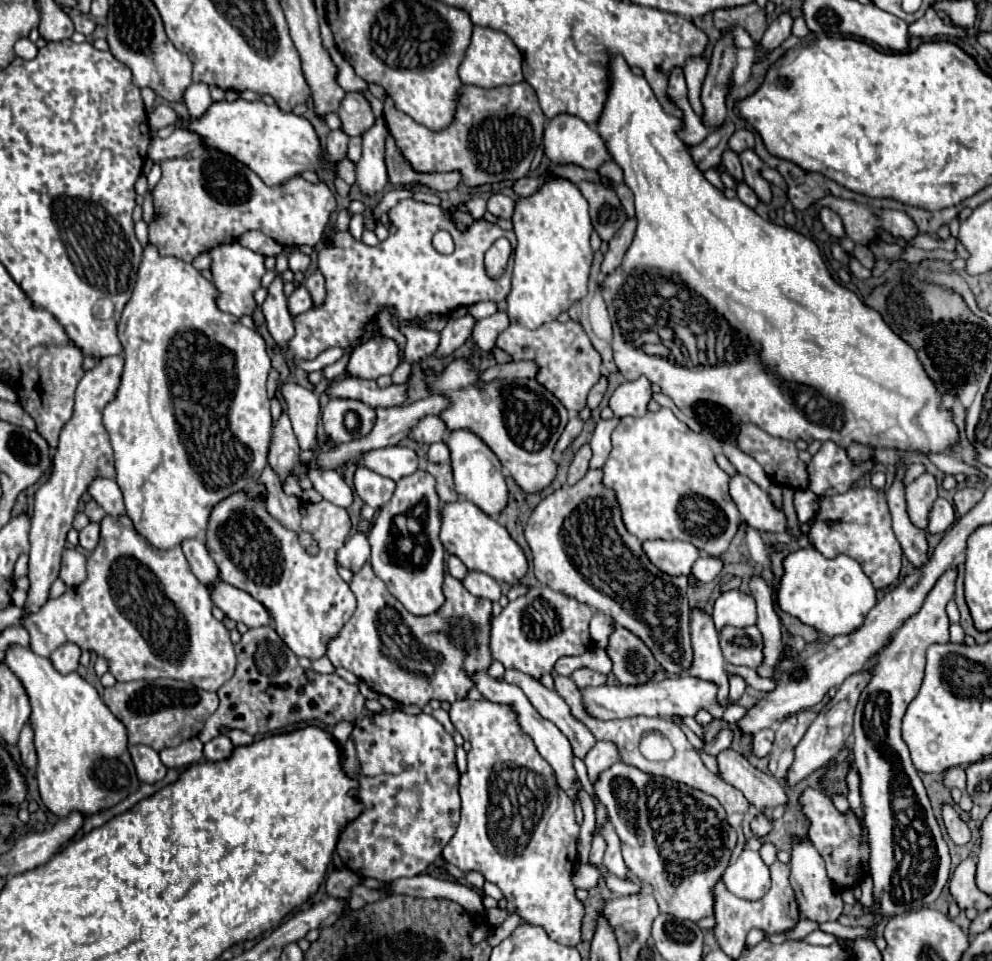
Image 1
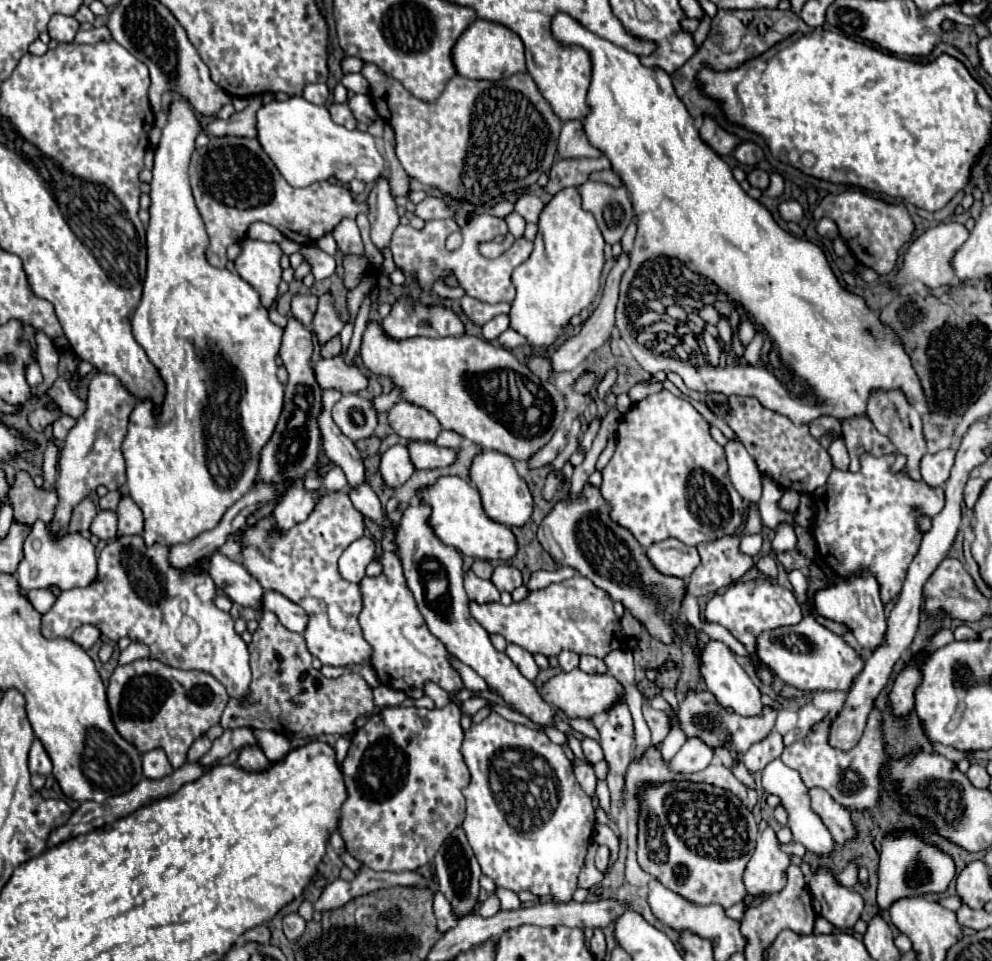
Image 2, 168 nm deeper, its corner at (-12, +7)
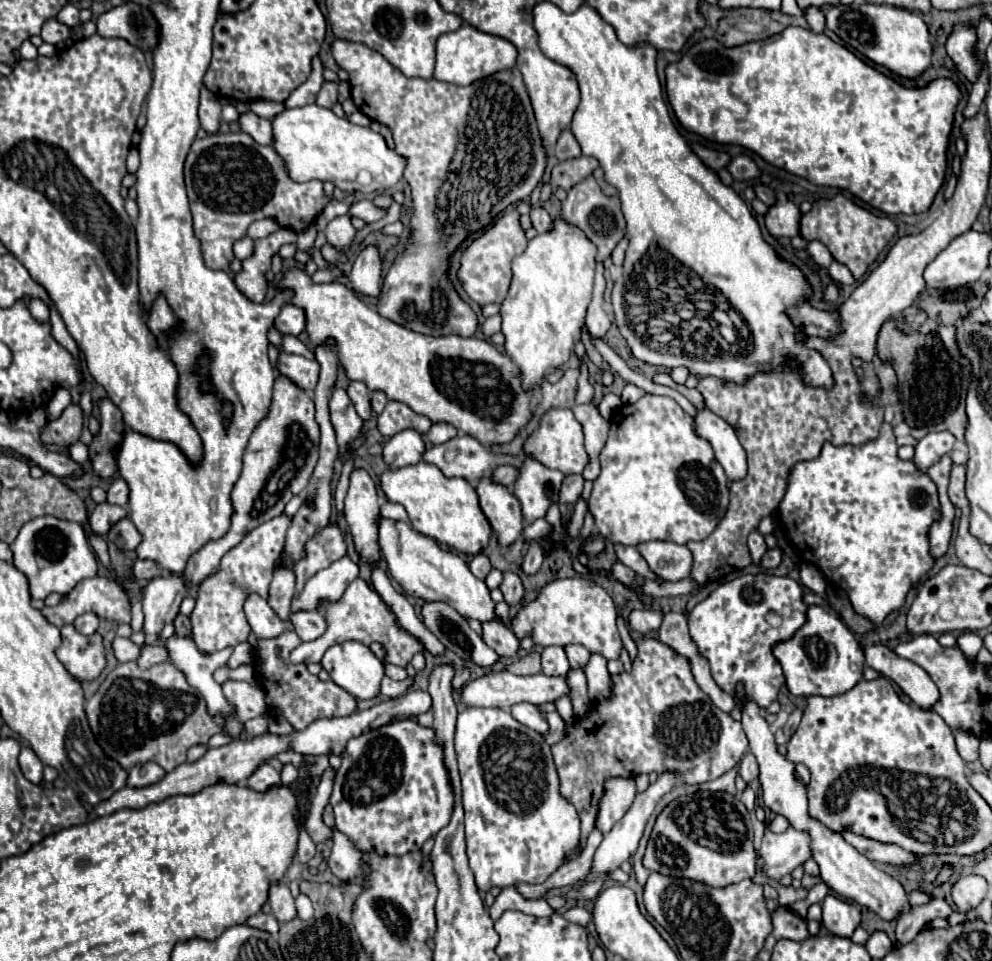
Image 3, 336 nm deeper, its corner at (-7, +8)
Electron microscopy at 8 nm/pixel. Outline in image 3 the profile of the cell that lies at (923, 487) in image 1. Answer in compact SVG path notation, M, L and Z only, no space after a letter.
M940 431L940 433L928 433L924 439L916 443L916 455L914 461L920 469L928 469L936 459L952 451L956 439L950 431Z

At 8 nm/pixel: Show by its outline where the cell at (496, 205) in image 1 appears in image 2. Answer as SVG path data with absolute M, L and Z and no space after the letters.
M521 194L515 202L515 212L521 214L527 222L537 222L541 208L543 208L543 202L533 194Z

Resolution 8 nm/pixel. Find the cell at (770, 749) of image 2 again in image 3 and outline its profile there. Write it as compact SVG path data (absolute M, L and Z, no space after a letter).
M746 753L740 761L740 769L738 769L740 777L746 781L746 783L752 783L754 779L758 779L758 767L756 767L756 757L752 753Z

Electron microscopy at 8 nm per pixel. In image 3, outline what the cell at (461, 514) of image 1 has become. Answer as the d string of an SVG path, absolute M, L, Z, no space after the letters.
M420 461L416 465L384 471L380 475L380 485L388 501L400 503L408 511L410 523L418 533L470 555L478 555L488 545L492 527L480 511L478 495L468 481L450 479L436 465Z

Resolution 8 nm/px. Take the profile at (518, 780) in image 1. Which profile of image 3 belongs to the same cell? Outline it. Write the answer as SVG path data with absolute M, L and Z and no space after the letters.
M464 709L456 721L456 755L462 779L466 853L480 891L512 887L512 883L542 883L556 871L566 855L580 843L580 819L570 803L564 803L558 787L550 745L540 733L518 723L506 709Z

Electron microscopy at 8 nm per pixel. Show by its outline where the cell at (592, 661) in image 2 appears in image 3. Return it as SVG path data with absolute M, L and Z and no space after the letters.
M566 645L566 655L568 655L568 661L570 661L570 667L572 669L582 669L584 663L588 661L588 655L590 651L586 647L580 647L580 645Z

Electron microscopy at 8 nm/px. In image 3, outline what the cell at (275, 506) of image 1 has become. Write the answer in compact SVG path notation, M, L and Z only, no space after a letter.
M280 515L252 529L236 547L232 547L222 559L218 573L208 575L198 583L196 607L190 613L194 643L204 651L220 651L226 647L236 647L250 635L250 625L244 617L244 603L250 593L268 597L268 585L272 581L274 567L284 549L284 537L290 527L290 517Z

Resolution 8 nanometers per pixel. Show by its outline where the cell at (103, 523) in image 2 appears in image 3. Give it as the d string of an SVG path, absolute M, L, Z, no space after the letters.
M100 503L100 505L96 505L96 509L90 515L90 527L98 535L106 535L110 531L110 527L114 523L118 523L120 519L124 519L126 515L128 515L128 511L120 505Z

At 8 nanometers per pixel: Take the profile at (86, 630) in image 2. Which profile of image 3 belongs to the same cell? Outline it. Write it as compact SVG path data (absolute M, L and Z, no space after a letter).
M84 613L84 615L78 615L78 617L74 619L74 627L76 627L76 631L80 631L82 635L92 635L92 633L96 633L98 623L100 623L100 619L98 619L96 613Z

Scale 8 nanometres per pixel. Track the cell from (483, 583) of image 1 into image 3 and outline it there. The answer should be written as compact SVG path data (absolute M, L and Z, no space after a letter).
M506 571L504 573L504 581L500 585L500 591L504 593L504 601L514 607L514 605L520 605L522 603L522 597L524 597L524 587L522 587L522 581L516 573L512 571Z

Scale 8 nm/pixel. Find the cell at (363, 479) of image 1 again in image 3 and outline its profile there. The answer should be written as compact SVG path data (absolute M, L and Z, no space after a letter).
M404 429L384 445L384 461L394 467L414 465L422 459L424 449L426 449L424 435L414 429Z

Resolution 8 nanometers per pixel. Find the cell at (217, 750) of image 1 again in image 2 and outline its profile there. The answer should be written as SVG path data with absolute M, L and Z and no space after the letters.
M243 746L237 756L237 766L245 770L263 770L269 766L269 760L259 746Z

